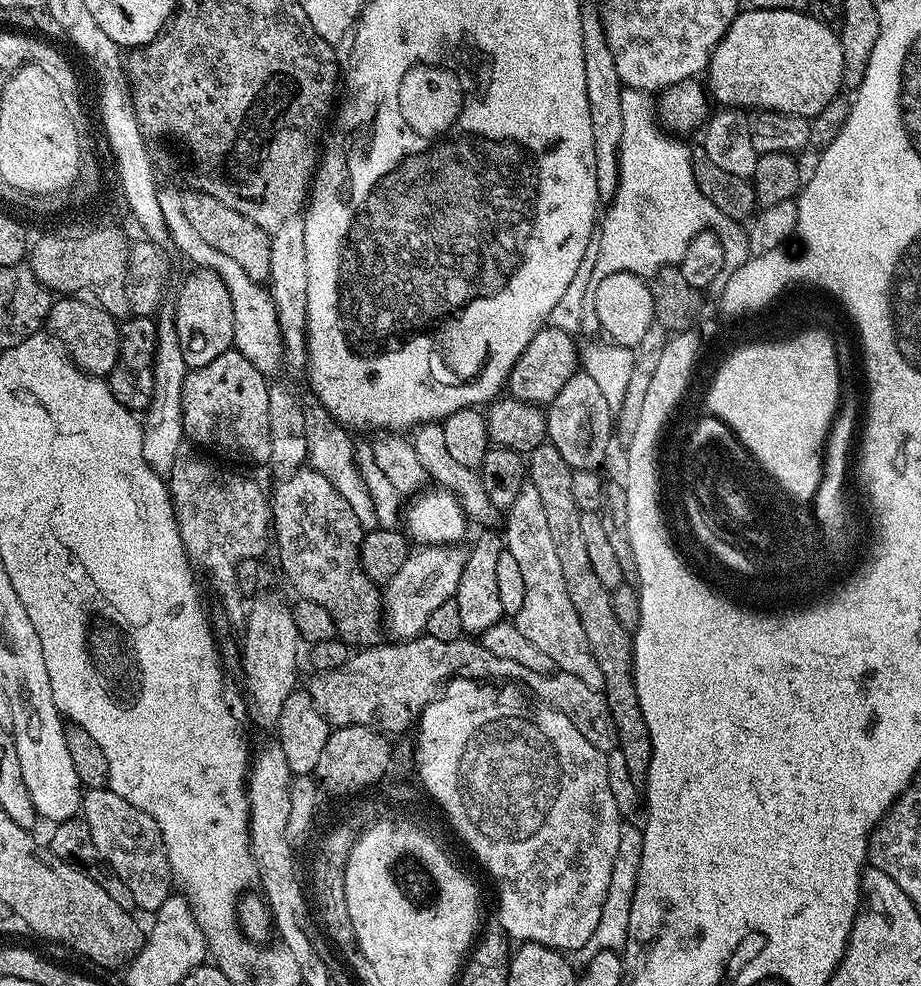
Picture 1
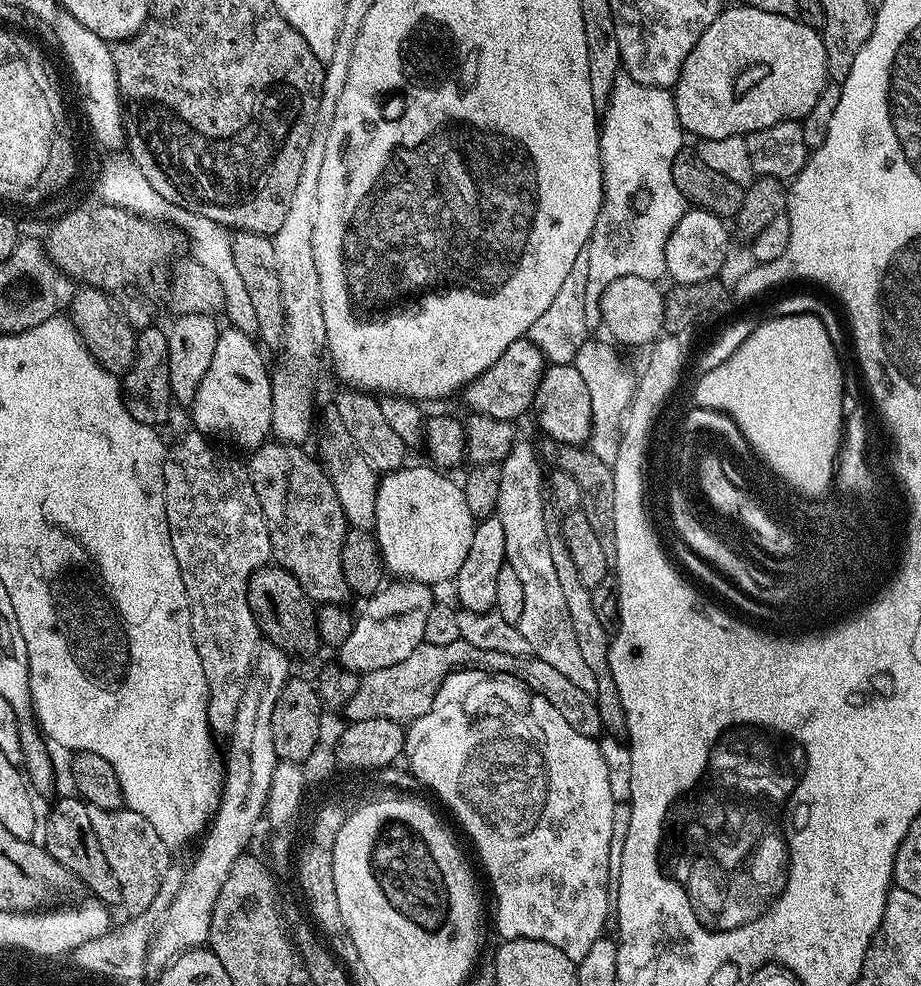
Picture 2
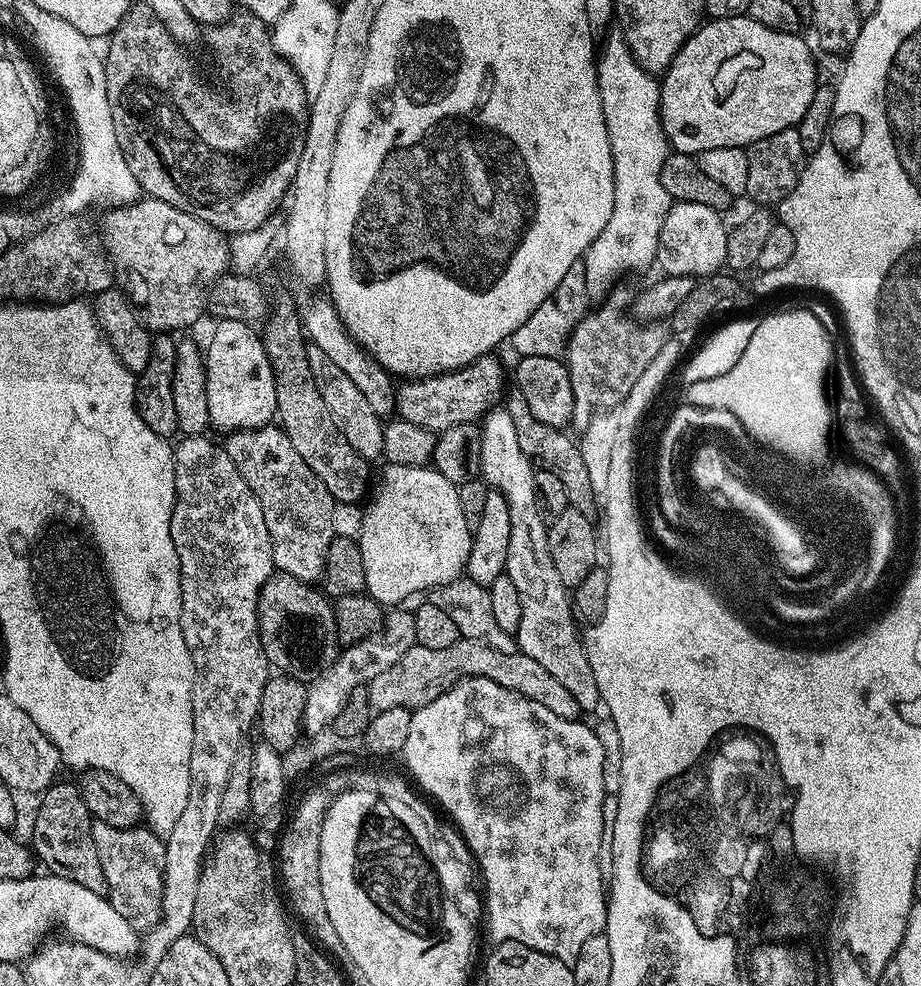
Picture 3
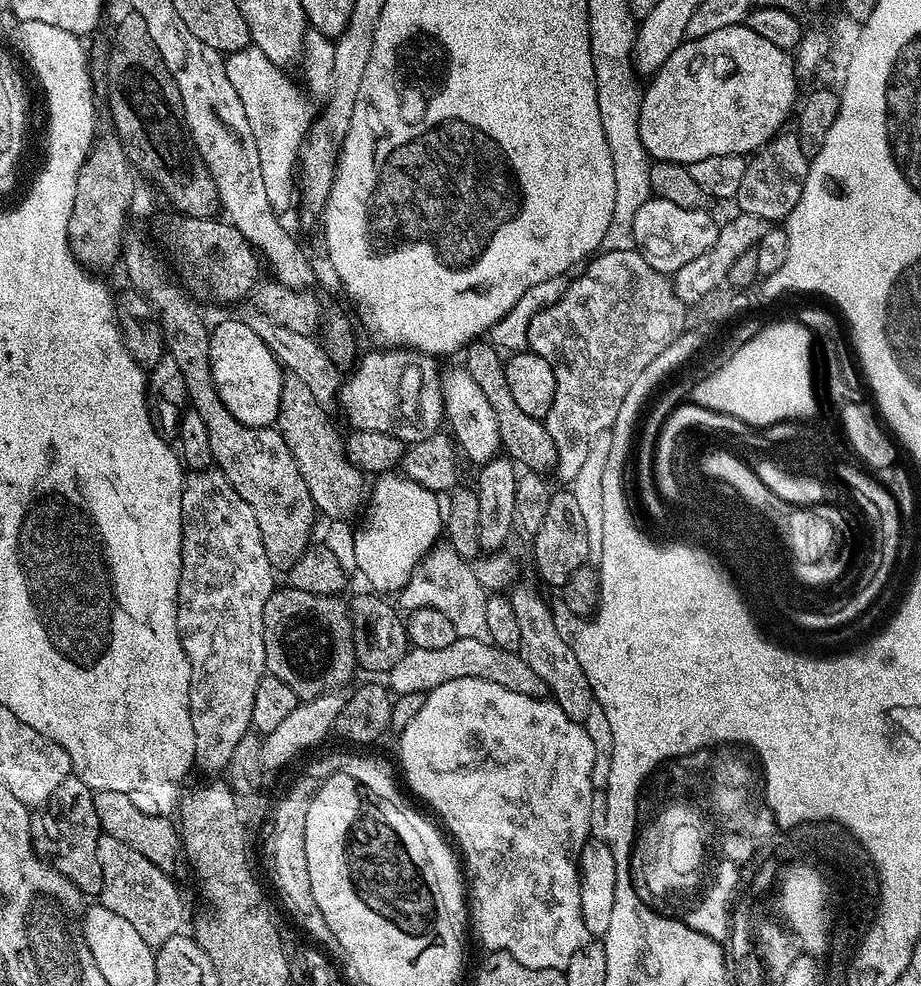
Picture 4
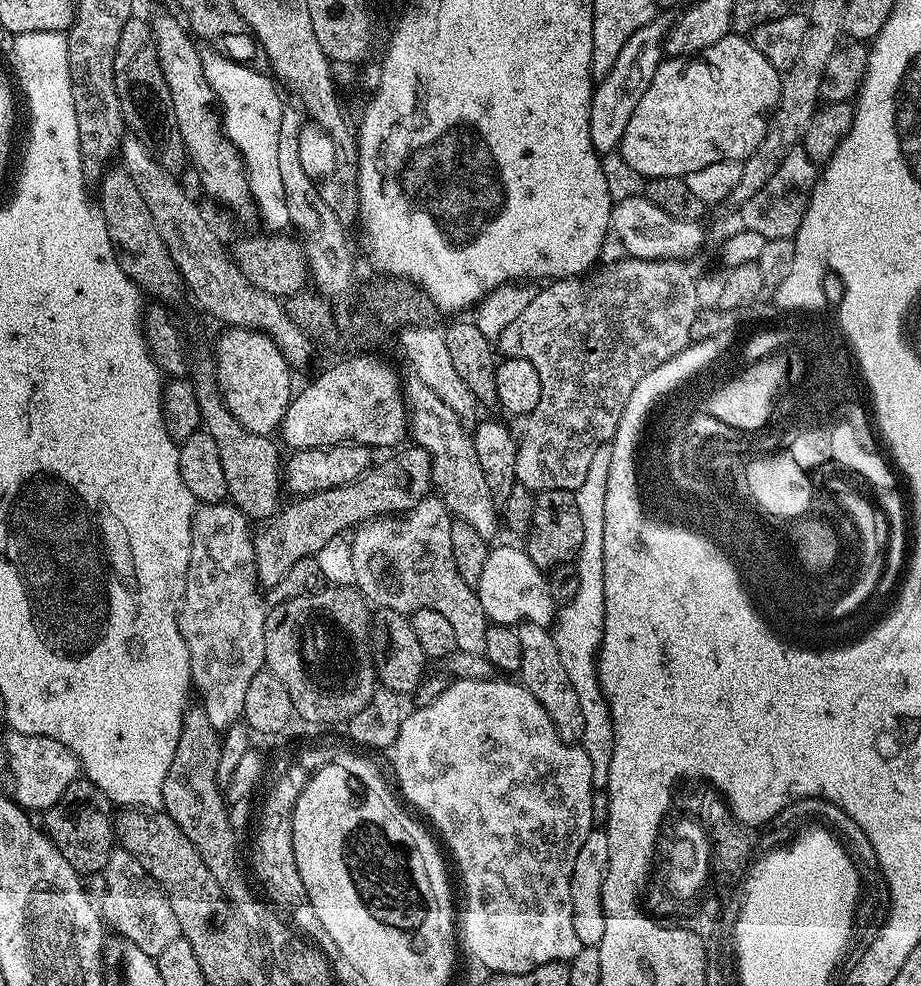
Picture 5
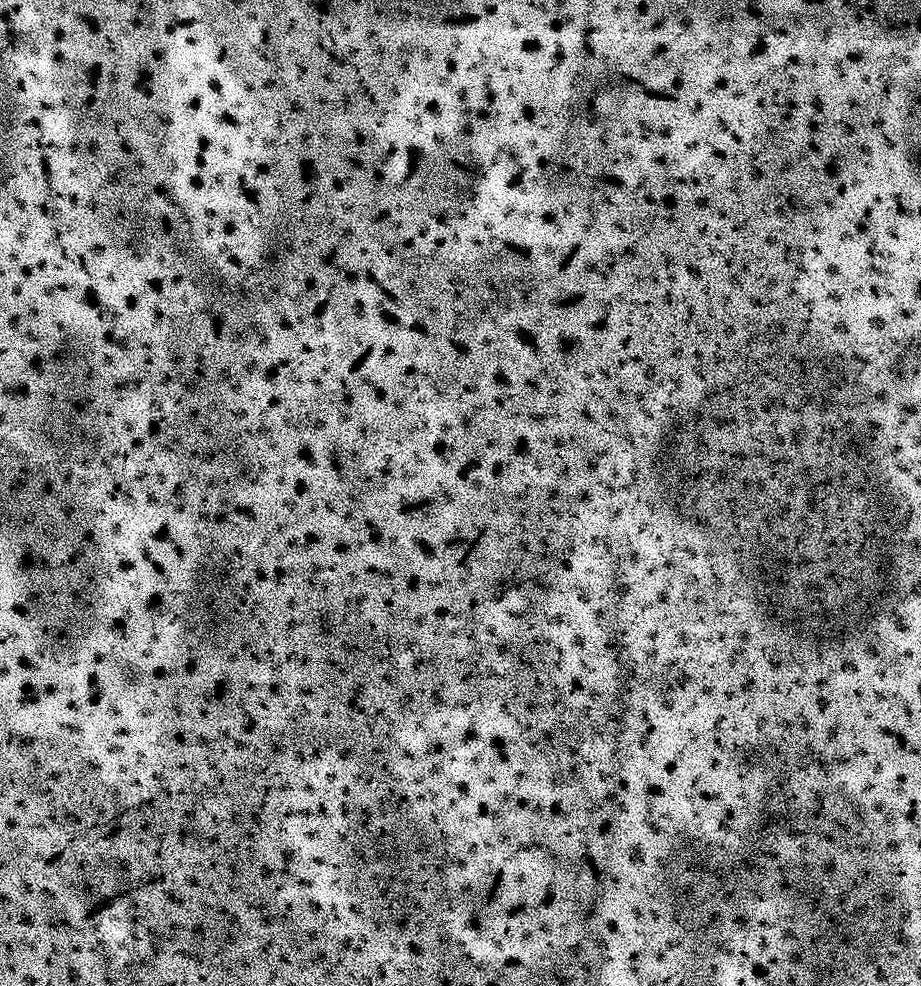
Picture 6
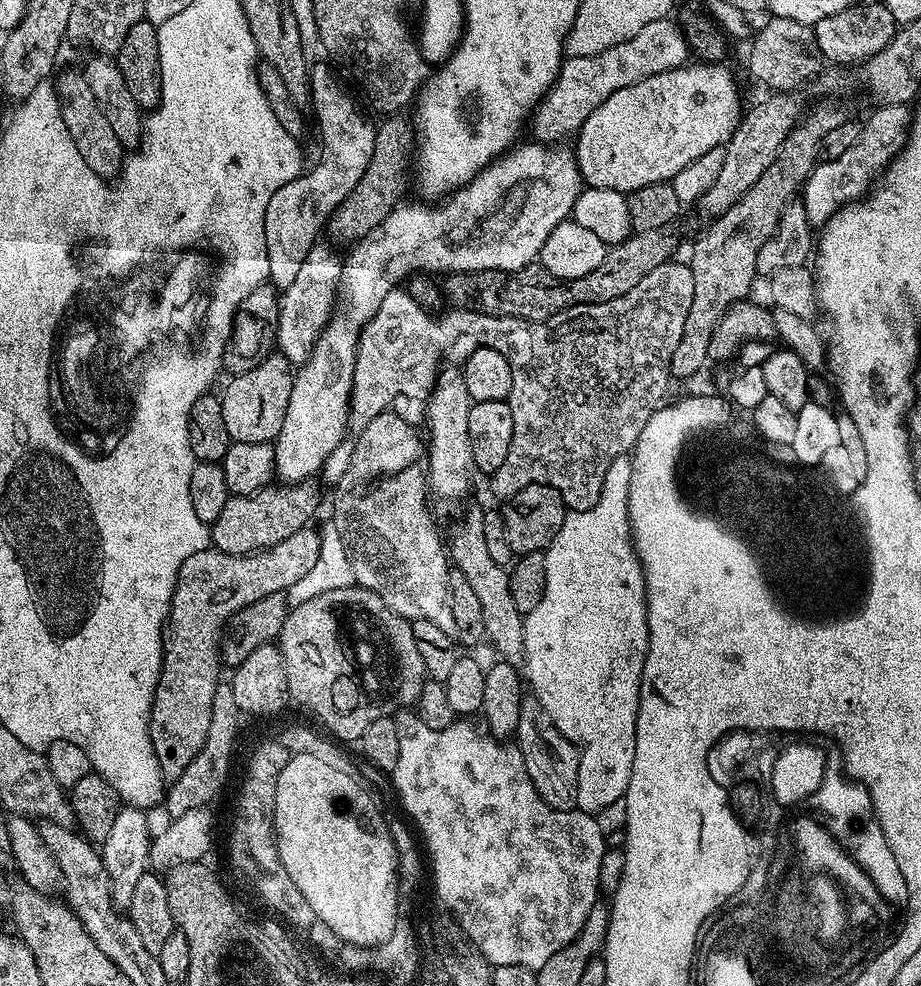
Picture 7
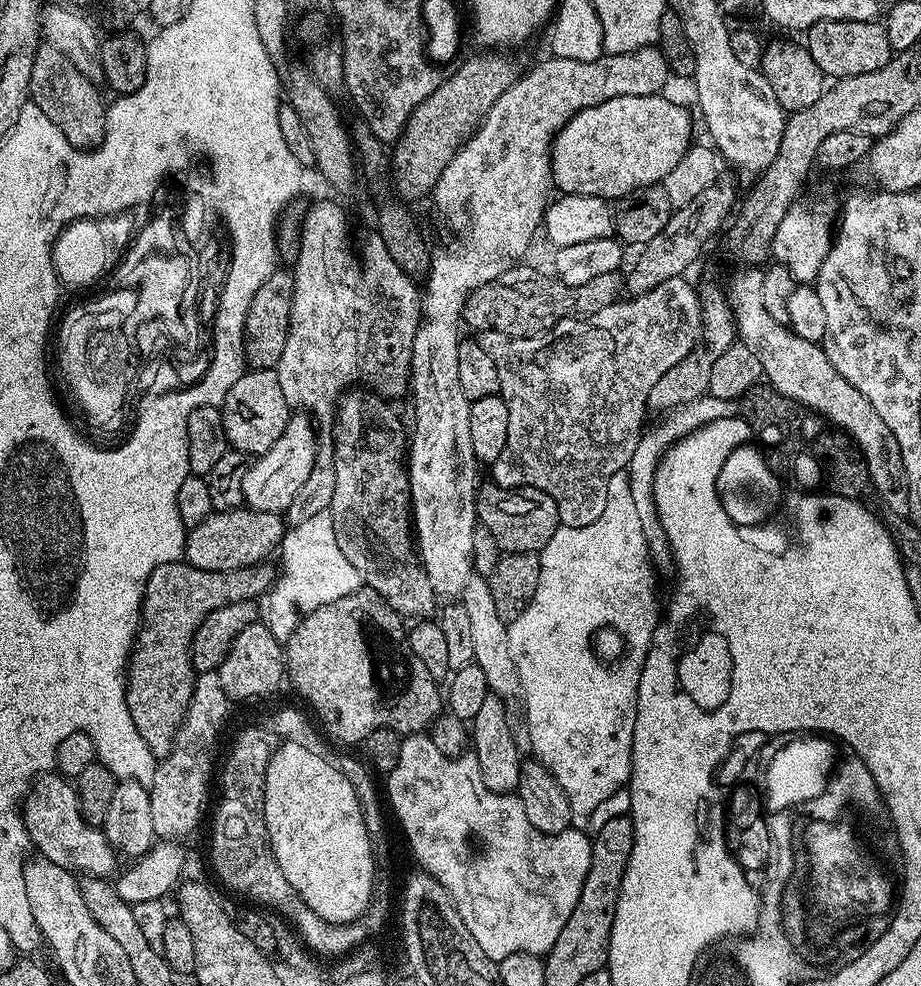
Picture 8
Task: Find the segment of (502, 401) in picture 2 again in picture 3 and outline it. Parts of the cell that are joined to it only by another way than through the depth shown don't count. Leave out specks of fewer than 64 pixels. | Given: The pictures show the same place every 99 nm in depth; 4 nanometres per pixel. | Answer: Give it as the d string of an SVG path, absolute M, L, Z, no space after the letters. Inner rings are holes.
M489 354L454 372L405 379L396 389L396 412L399 419L439 434L455 424L479 421L487 409L501 403L505 392L504 368L496 354Z

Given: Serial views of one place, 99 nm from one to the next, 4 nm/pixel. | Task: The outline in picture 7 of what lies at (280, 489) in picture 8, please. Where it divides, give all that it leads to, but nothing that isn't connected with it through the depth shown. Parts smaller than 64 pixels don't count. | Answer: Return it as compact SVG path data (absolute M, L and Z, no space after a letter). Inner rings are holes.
M329 319L329 324L312 347L306 363L295 373L286 415L273 448L275 475L283 483L303 483L323 469L326 458L339 442L347 439L353 372L360 333L354 320Z

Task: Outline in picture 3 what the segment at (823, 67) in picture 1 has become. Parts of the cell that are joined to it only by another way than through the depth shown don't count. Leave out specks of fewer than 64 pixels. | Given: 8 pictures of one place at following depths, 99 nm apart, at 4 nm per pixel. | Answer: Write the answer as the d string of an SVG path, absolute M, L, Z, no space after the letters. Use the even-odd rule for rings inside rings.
M747 14L701 23L660 80L660 125L671 151L697 157L718 146L747 149L762 138L770 138L770 134L795 128L818 87L816 60L802 37L794 32L770 30L770 26L754 22Z

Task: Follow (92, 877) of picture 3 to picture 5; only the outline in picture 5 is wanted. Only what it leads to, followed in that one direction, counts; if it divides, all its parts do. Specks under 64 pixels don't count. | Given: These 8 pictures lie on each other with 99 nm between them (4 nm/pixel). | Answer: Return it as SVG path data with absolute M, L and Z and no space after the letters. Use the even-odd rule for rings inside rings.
M86 778L70 782L70 786L66 786L66 794L62 794L62 798L43 813L42 820L43 831L52 845L81 877L103 873L114 847L114 805L98 786Z

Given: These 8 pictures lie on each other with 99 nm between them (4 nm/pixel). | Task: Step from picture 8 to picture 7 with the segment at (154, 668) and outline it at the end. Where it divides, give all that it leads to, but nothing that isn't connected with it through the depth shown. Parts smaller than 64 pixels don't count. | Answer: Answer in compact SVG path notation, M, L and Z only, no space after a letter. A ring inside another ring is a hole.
M309 526L298 530L298 534L290 534L286 542L278 542L278 546L264 548L261 552L252 552L249 556L226 554L209 546L198 554L188 554L186 562L178 570L176 589L171 598L172 605L168 611L164 633L164 669L160 672L160 681L152 699L150 714L150 740L165 781L177 780L186 770L186 766L194 762L194 758L207 742L211 707L218 701L214 694L214 686L222 684L221 645L225 625L244 607L276 593L287 593L288 589L294 586L294 582L298 582L298 578L303 578L310 571L320 553L320 532L314 529L315 527Z

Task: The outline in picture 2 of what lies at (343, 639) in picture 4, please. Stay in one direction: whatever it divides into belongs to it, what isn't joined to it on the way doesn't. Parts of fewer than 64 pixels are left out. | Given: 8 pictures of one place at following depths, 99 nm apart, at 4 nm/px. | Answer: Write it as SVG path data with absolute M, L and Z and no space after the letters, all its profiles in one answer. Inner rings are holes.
M265 566L254 570L248 579L248 601L256 619L256 625L266 637L267 643L283 652L308 656L315 648L321 647L316 625L317 605L298 586L294 574L279 566Z

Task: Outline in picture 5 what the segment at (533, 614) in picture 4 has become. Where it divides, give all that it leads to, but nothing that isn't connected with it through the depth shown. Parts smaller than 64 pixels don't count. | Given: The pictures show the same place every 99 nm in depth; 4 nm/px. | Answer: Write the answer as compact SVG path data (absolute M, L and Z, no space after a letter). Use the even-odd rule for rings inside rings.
M525 622L516 628L516 633L518 642L522 642L522 666L518 673L519 679L525 688L531 690L534 698L542 702L558 734L569 742L579 741L584 735L582 706L579 705L578 696L574 694L574 686L570 686L570 678L562 666L562 658L558 658L558 650L556 643L552 641L551 631L548 628Z

